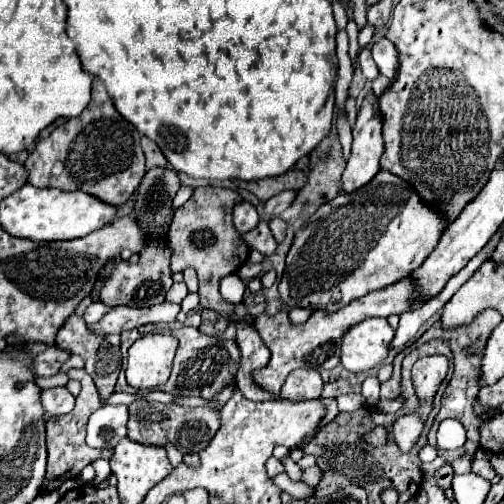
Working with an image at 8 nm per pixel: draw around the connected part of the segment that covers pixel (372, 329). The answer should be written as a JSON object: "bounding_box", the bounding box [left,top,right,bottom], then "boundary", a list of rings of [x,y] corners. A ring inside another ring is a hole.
{"bounding_box":[341,317,395,373],"boundary":[[[367,317],[359,321],[345,333],[345,339],[341,339],[341,365],[347,371],[363,373],[383,363],[393,335],[395,329],[389,327],[387,319]]]}

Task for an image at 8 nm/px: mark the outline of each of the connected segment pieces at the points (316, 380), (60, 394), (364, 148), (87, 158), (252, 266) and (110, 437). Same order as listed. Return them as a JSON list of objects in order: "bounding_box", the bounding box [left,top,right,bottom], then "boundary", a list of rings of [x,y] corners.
[{"bounding_box":[281,369,323,403],"boundary":[[[295,369],[289,373],[281,387],[281,399],[291,403],[301,403],[307,399],[319,399],[323,391],[323,381],[315,369]]]},{"bounding_box":[41,387,75,415],"boundary":[[[66,387],[42,389],[41,403],[47,409],[47,415],[69,413],[75,407],[75,397],[67,391]]]},{"bounding_box":[343,93,383,193],"boundary":[[[371,93],[361,105],[353,129],[353,151],[343,171],[345,193],[357,191],[361,185],[367,185],[379,173],[379,159],[383,153],[381,127],[383,117],[377,111],[377,99]]]},{"bounding_box":[25,79,145,205],"boundary":[[[95,79],[93,81],[93,89],[91,89],[91,101],[85,107],[85,111],[77,117],[77,119],[69,119],[63,125],[55,127],[51,131],[51,135],[43,141],[37,143],[35,151],[29,153],[29,157],[25,159],[25,169],[29,173],[27,181],[35,187],[55,187],[61,191],[85,191],[101,201],[107,201],[109,205],[123,205],[133,191],[137,189],[137,185],[141,183],[141,177],[145,175],[145,155],[141,151],[141,135],[139,131],[125,121],[117,109],[113,107],[105,85]]]},{"bounding_box":[237,261,263,279],"boundary":[[[247,261],[245,265],[241,265],[241,269],[237,271],[237,275],[239,275],[241,279],[253,279],[253,277],[259,277],[261,271],[263,271],[263,267],[261,267],[259,263],[251,263],[251,261]]]},{"bounding_box":[87,405,127,447],"boundary":[[[101,405],[87,423],[87,445],[89,447],[115,447],[127,437],[127,407],[125,405]]]}]

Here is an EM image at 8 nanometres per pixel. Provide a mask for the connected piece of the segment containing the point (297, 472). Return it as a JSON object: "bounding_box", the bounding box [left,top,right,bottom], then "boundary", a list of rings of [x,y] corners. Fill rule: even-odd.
{"bounding_box":[282,457,303,481],"boundary":[[[290,457],[283,458],[282,463],[285,467],[285,472],[293,481],[301,480],[303,470]]]}

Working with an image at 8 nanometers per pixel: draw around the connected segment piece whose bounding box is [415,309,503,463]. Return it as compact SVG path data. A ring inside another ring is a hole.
M485 309L485 313L477 315L477 321L473 321L473 323L467 325L467 327L453 329L453 331L441 329L441 321L435 321L435 323L415 341L415 345L417 345L417 343L425 343L425 341L431 341L431 339L441 337L441 339L445 339L445 341L449 343L449 347L451 347L451 351L453 351L453 355L455 355L455 357L453 357L455 371L453 371L453 377L451 377L449 387L447 387L447 391L445 391L445 395L443 395L443 405L441 405L439 417L435 417L433 429L431 429L431 433L429 433L429 445L437 447L437 443L435 443L435 433L437 433L437 427L439 427L439 423L441 423L443 419L453 417L453 419L461 421L461 425L465 427L465 431L467 431L467 443L465 443L463 447L459 447L459 449L455 449L455 451L443 451L443 449L437 447L439 455L445 457L447 463L451 463L453 459L457 459L457 457L461 457L461 455L465 455L465 453L471 453L471 455L473 455L473 453L479 449L479 427L481 427L481 423L483 423L485 419L493 417L495 413L499 413L499 411L491 411L491 413L485 413L485 415L481 415L481 417L475 417L475 413L473 413L473 403L477 401L477 391L479 391L477 377L479 377L481 355L483 355L485 343L487 343L487 339L489 339L489 333L495 329L497 323L501 323L501 319L503 319L503 317L501 317L497 311Z

